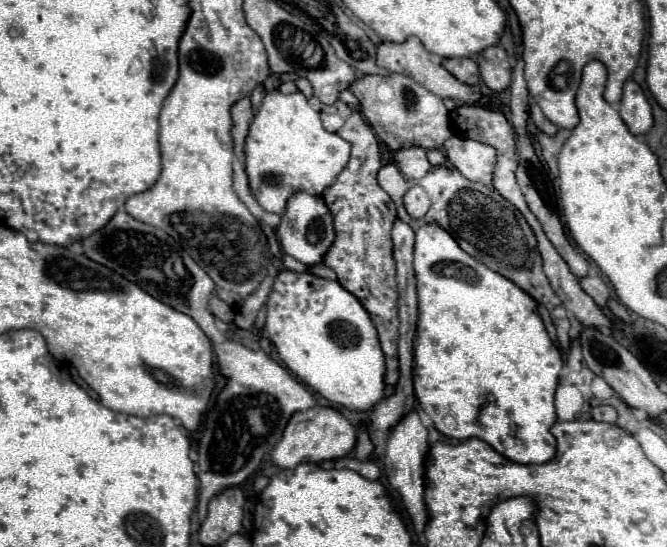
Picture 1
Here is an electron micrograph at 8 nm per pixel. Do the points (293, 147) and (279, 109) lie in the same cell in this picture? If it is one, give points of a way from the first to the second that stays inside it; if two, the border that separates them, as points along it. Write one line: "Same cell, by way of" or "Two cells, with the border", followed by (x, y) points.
Same cell, by way of (276, 123)

